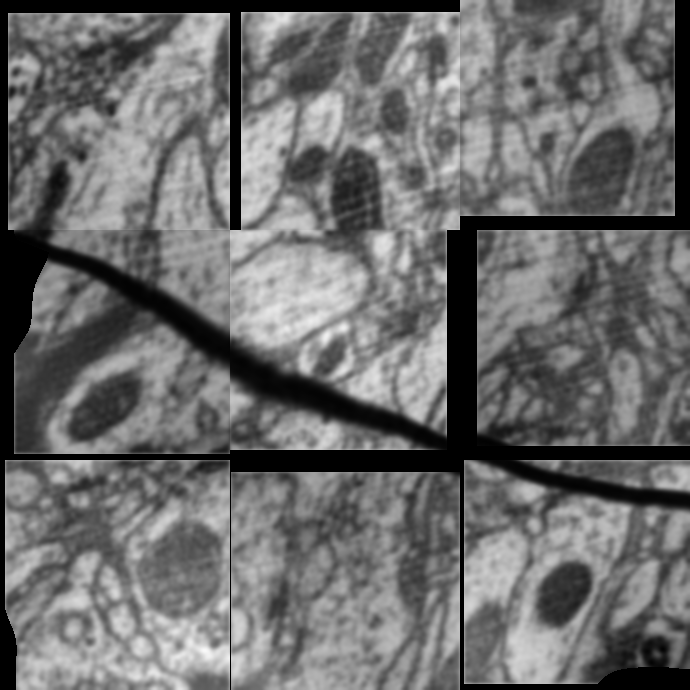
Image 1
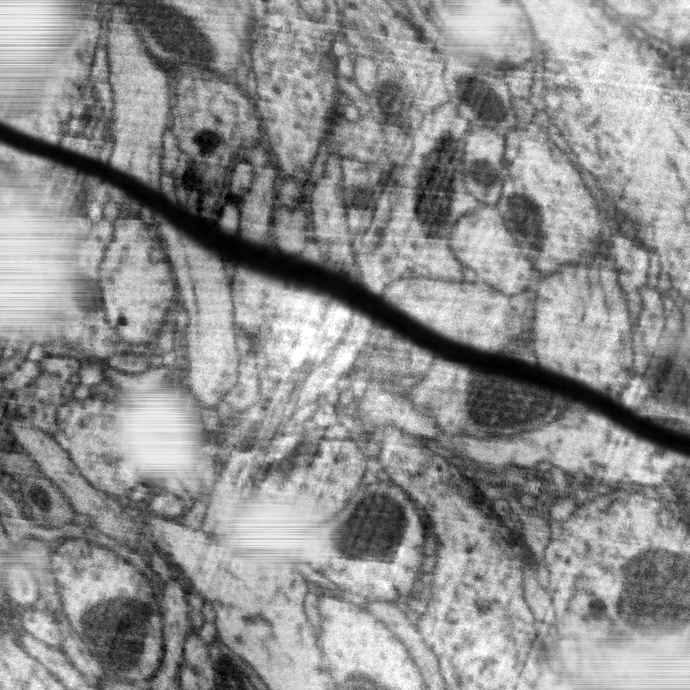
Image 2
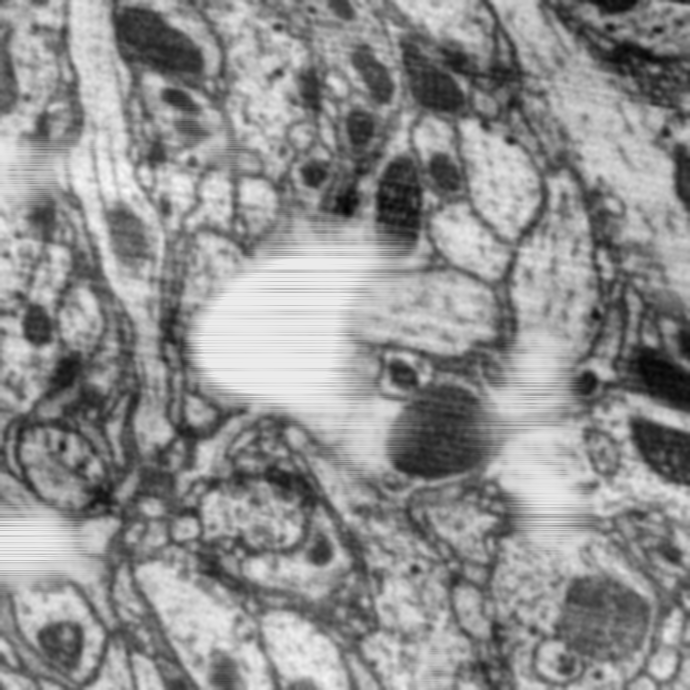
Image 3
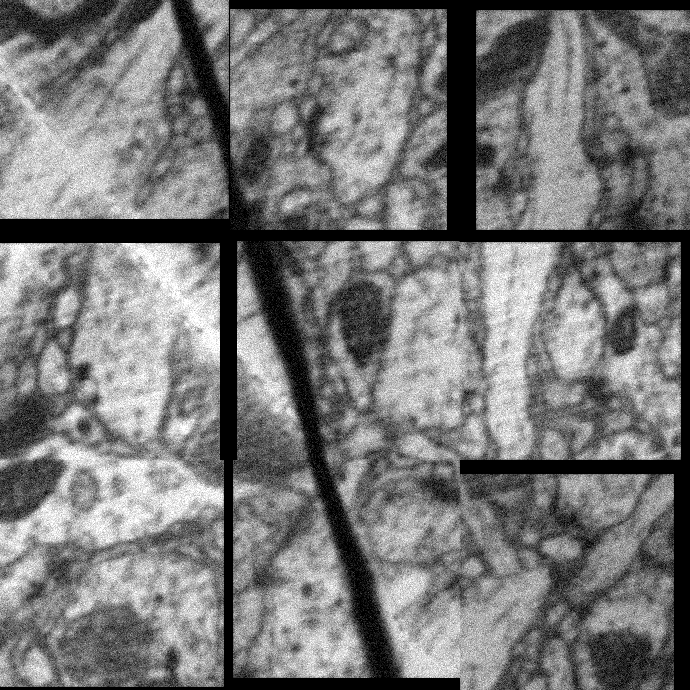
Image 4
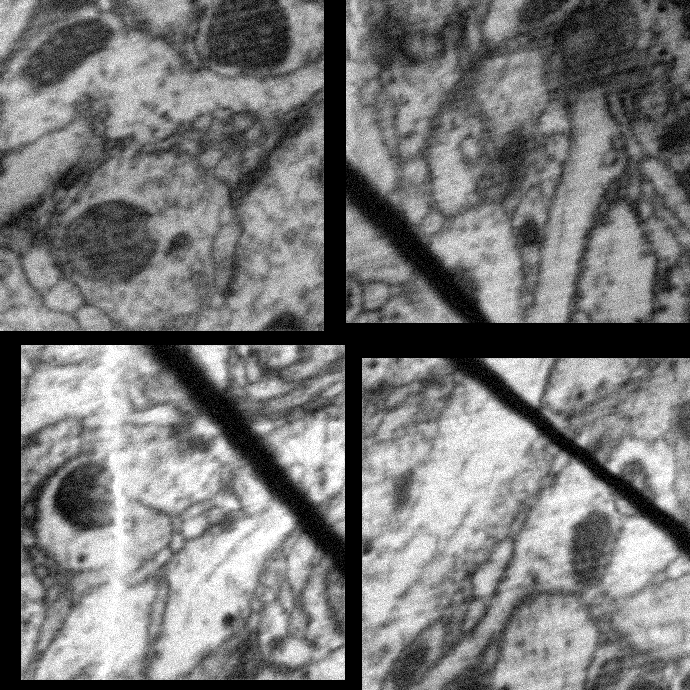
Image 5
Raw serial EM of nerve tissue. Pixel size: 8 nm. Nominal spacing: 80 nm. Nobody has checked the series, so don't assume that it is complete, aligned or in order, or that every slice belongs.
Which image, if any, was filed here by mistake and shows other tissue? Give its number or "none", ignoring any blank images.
none

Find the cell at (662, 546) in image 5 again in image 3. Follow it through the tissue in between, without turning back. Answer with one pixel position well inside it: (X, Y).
(468, 244)

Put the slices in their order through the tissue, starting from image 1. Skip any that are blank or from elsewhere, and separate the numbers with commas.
1, 3, 4, 2, 5

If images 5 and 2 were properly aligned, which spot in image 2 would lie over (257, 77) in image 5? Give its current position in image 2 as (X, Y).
(506, 431)

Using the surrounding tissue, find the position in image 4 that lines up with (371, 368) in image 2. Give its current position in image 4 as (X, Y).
(360, 445)

